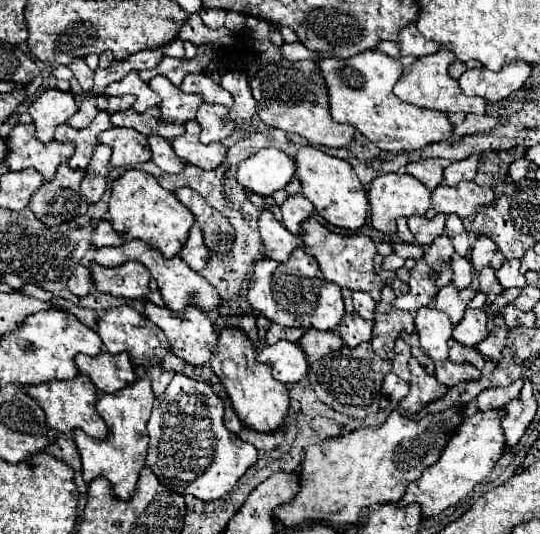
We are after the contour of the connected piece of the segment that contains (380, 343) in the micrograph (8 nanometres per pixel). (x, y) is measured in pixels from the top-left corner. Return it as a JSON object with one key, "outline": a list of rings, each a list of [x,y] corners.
{"outline":[[[385,286],[381,300],[377,302],[377,308],[375,308],[375,328],[373,328],[371,346],[385,360],[391,360],[395,356],[393,346],[401,332],[415,332],[413,316],[393,308],[391,306],[393,298],[395,298],[393,288]]]}

